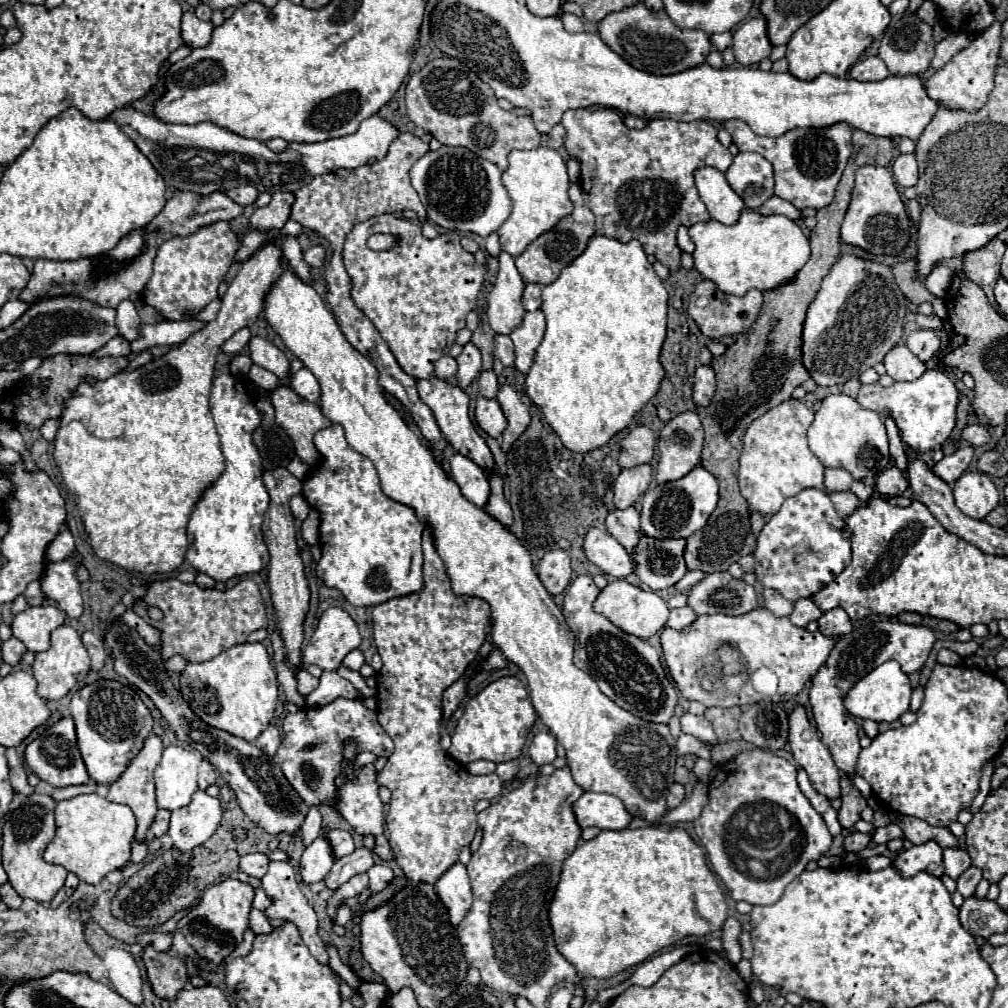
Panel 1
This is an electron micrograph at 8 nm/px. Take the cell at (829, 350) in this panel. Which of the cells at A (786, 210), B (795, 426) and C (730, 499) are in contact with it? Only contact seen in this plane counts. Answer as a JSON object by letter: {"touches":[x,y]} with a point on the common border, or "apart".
{"A":"apart","B":"apart","C":{"touches":[805,317]}}

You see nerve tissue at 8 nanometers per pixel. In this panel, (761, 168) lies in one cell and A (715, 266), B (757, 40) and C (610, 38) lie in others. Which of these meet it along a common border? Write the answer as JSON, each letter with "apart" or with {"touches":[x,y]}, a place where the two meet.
{"A":{"touches":[751,208]},"B":"apart","C":"apart"}

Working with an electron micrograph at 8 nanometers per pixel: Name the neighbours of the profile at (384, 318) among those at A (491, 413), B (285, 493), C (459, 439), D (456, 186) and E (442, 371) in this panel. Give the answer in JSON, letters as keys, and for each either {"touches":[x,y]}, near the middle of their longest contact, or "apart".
{"A":"apart","B":"apart","C":{"touches":[425,378]},"D":{"touches":[453,230]},"E":{"touches":[436,361]}}

